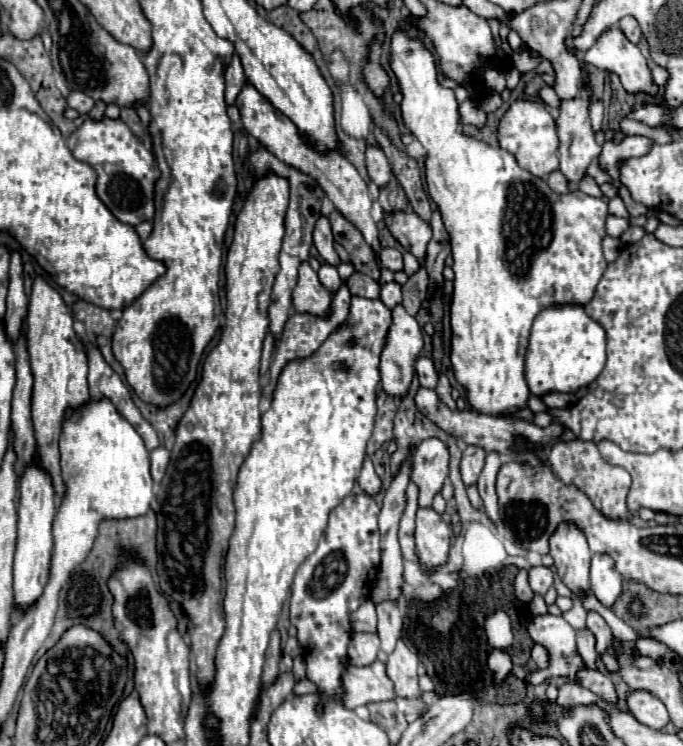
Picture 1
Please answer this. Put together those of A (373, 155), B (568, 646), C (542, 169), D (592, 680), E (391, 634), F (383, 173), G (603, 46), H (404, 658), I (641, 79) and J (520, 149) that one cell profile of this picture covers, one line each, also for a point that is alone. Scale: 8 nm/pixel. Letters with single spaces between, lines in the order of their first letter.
A F
B
C J
D
E
G I
H

